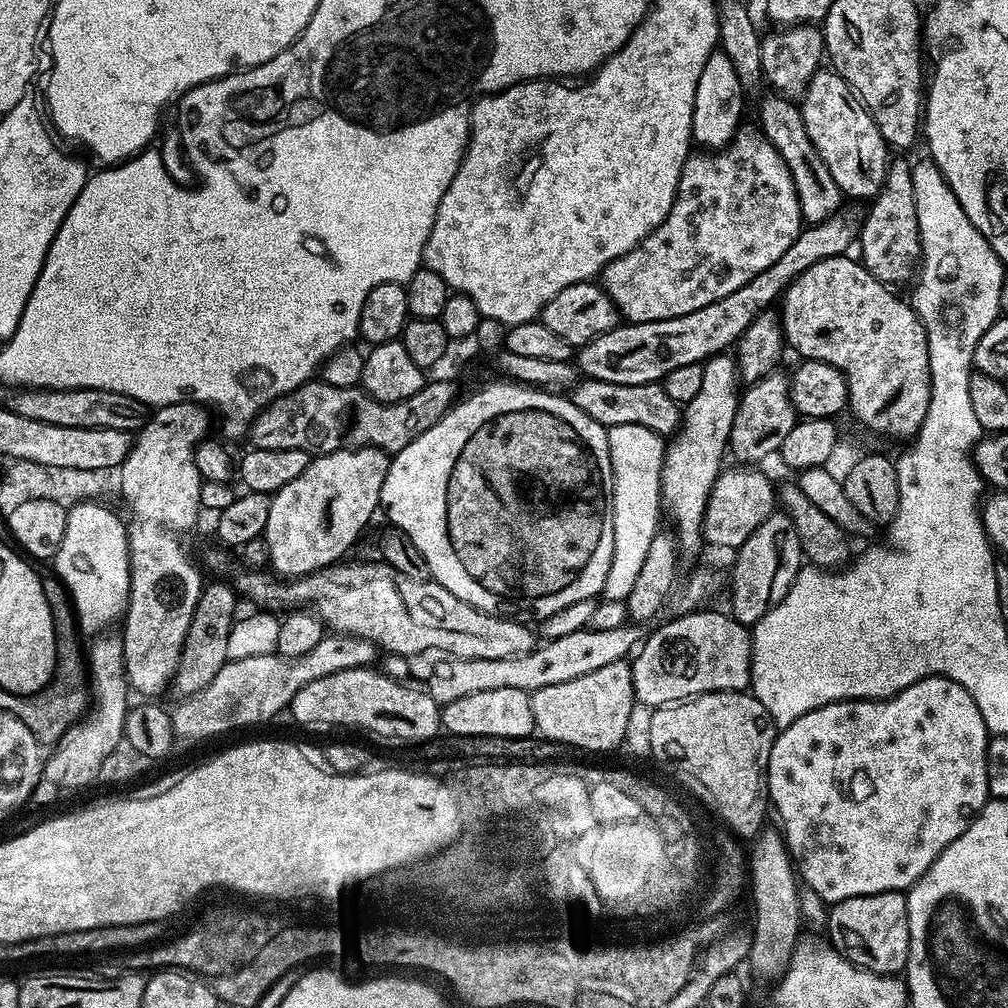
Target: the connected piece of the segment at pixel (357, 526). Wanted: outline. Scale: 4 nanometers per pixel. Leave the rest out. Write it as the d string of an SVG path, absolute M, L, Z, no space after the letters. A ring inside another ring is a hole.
M343 448L325 456L311 457L306 470L302 470L294 482L271 493L270 518L266 518L263 535L271 571L280 578L295 578L308 576L343 561L352 543L359 538L360 531L371 522L376 508L378 512L381 507L382 482L386 482L389 463L389 453L383 452L381 448Z

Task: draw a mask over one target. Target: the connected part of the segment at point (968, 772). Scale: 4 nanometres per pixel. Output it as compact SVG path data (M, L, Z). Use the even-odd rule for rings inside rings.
M927 676L925 680L906 686L906 690L889 696L887 700L839 700L836 704L827 704L818 710L802 714L794 722L783 725L777 731L776 741L770 750L766 792L770 797L774 812L784 819L782 831L784 841L792 855L799 879L807 888L814 890L826 902L835 902L878 894L879 892L904 892L912 887L930 870L930 866L968 828L968 823L984 809L990 795L987 786L987 746L990 733L986 722L982 722L982 713L974 698L958 682L945 676Z

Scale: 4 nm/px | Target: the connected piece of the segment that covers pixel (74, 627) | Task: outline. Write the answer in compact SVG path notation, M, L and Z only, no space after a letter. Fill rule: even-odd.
M37 563L35 569L40 576L42 594L46 594L46 602L50 606L56 631L56 671L52 681L48 683L52 687L52 746L54 746L62 738L62 734L66 734L68 727L87 713L90 707L90 680L86 675L86 652L83 647L80 649L82 633L76 608L72 605L72 595L64 585L64 581L47 563Z

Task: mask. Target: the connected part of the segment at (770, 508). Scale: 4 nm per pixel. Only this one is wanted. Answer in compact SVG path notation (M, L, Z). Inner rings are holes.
M756 466L735 467L725 467L721 471L708 495L703 526L705 545L737 550L762 522L770 518L777 507L778 492L774 484L772 488L766 473L759 472L759 467Z

